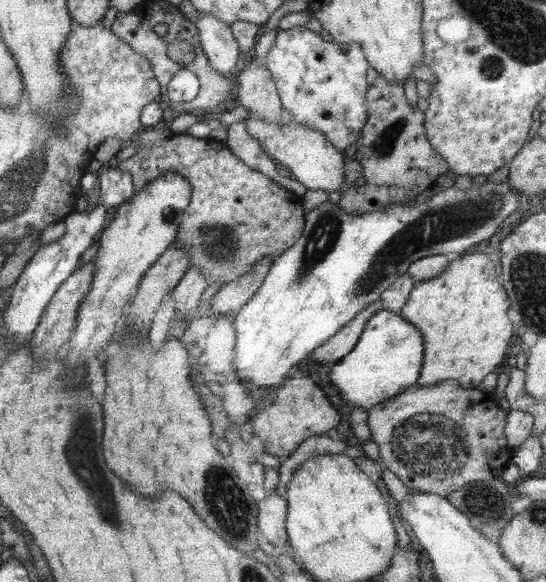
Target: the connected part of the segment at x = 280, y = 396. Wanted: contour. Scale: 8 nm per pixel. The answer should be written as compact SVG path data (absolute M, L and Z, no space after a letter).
M295 368L277 387L245 387L246 396L255 402L255 409L251 410L244 419L251 424L252 434L261 440L264 452L280 458L290 455L304 439L316 435L335 435L338 414L326 400L324 392L306 376L305 371Z

